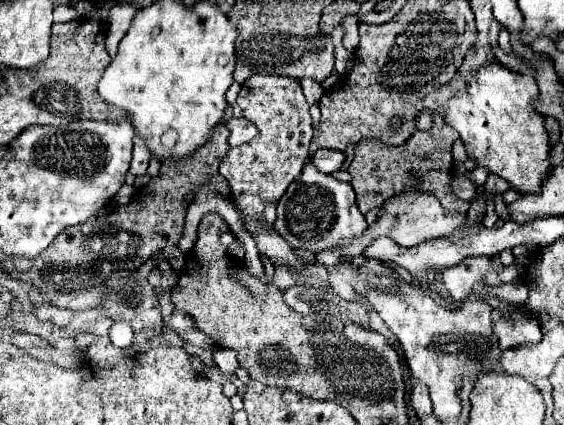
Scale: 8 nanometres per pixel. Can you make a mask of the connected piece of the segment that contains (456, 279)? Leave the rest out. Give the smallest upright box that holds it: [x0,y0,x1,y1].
[443,256,491,300]

